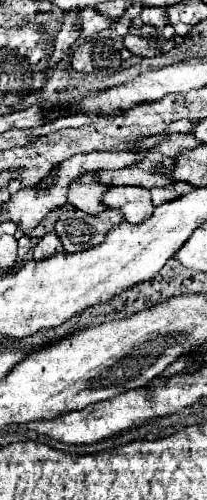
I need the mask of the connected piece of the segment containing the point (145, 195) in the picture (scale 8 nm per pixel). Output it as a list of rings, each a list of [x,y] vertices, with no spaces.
[[[107,186],[103,204],[109,210],[117,210],[131,224],[139,224],[145,216],[151,216],[153,202],[147,188],[141,186]]]

